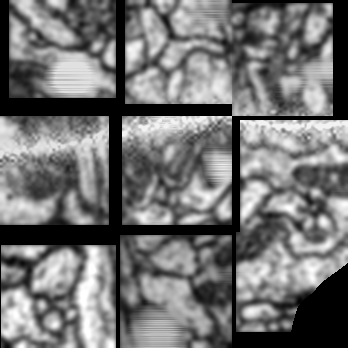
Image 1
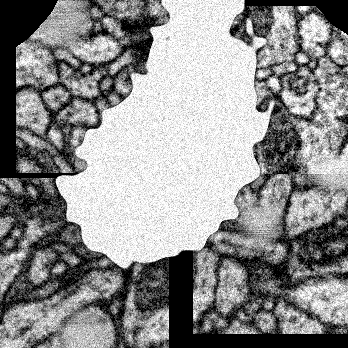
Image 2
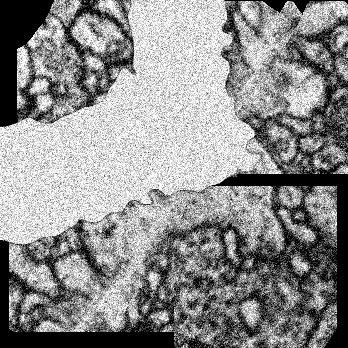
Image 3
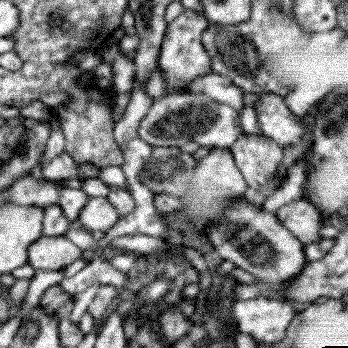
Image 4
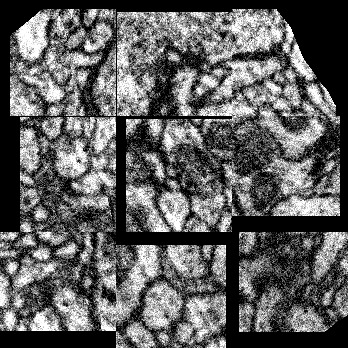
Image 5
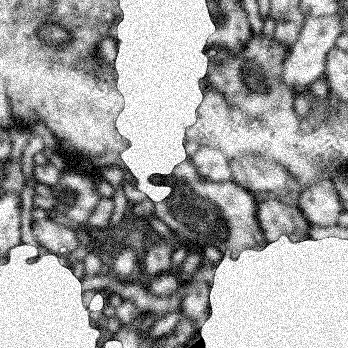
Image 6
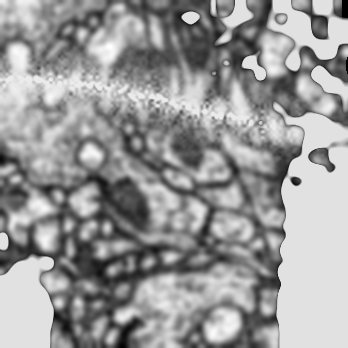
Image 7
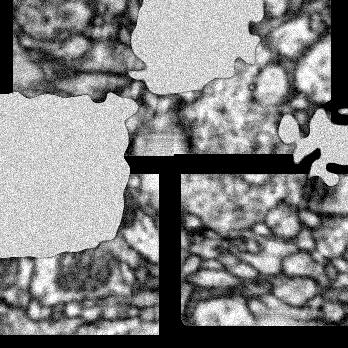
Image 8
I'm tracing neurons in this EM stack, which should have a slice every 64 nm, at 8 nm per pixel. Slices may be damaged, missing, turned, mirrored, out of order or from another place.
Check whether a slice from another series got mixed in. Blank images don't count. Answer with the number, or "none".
3

